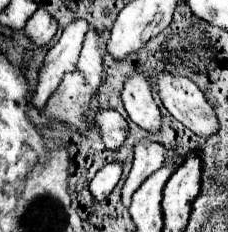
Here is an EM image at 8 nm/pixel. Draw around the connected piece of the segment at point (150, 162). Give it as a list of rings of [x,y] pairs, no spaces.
[[[143,139],[135,145],[135,159],[133,159],[133,167],[131,173],[123,185],[121,191],[121,201],[125,207],[131,205],[131,197],[133,193],[139,189],[139,185],[155,171],[159,171],[163,167],[165,161],[165,147],[159,143],[153,143],[149,139]]]

